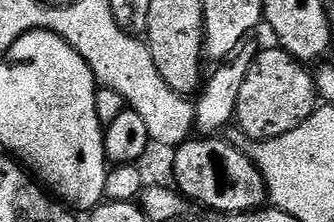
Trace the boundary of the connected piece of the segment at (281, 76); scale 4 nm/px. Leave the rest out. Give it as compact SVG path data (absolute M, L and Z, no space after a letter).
M274 49L258 51L249 68L249 76L245 76L241 96L237 96L234 121L237 126L239 122L247 140L267 142L271 138L285 136L285 132L293 132L297 124L309 120L311 113L317 109L315 79L312 71L286 50Z

